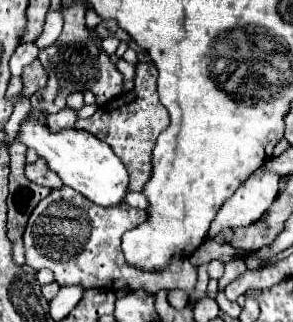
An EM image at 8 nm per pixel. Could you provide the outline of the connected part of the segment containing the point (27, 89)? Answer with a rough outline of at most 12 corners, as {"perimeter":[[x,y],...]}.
{"perimeter":[[38,60],[24,68],[20,96],[46,86],[46,70]]}

